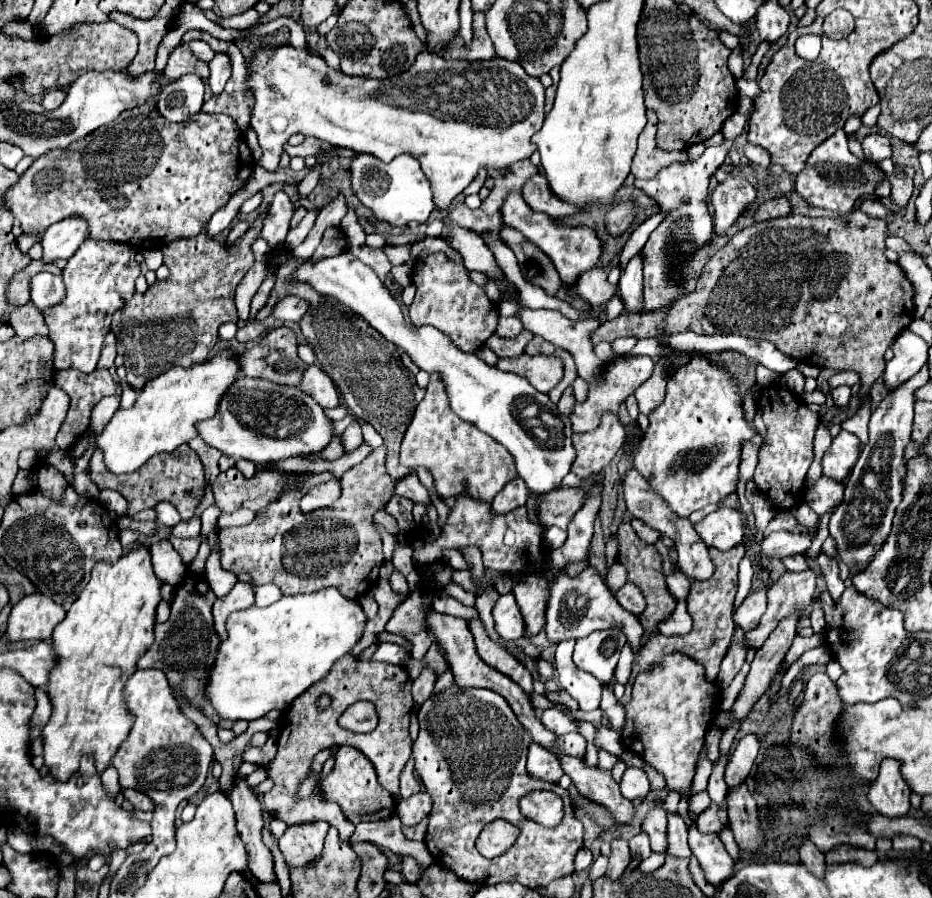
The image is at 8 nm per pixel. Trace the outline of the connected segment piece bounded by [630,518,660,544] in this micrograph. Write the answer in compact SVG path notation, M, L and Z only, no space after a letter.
M632 518L632 528L634 528L634 532L636 532L636 536L642 540L642 542L646 542L646 544L656 544L656 540L660 538L660 534L658 532L654 532L650 526L646 526L642 520L636 520L636 518Z

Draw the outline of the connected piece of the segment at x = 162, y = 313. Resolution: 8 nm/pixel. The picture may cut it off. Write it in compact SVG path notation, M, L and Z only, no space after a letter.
M260 214L248 232L232 246L220 244L218 238L210 238L206 224L198 236L174 240L162 248L170 276L150 286L150 290L144 294L144 320L140 320L136 326L110 326L118 338L118 354L124 358L124 366L128 370L126 382L134 390L140 390L146 380L166 372L170 366L190 366L194 362L208 360L210 350L218 342L218 326L222 322L238 320L234 290L244 274L254 266L252 244L258 240L264 216L266 214Z

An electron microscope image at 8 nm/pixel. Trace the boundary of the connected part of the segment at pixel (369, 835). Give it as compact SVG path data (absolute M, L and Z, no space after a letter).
M392 814L388 820L378 820L378 822L362 822L356 826L356 840L368 840L374 844L380 844L382 848L388 848L396 854L412 856L416 858L422 866L428 866L434 862L434 858L428 854L428 848L424 842L408 840L402 832L402 822L396 814Z

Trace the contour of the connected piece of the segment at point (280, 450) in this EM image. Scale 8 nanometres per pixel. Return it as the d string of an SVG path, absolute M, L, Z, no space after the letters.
M240 376L224 394L220 402L220 410L214 418L196 424L198 434L210 444L218 448L222 454L232 458L246 458L252 462L268 462L268 460L286 460L290 456L300 456L308 452L322 452L334 438L334 422L324 414L318 402L312 396L306 396L296 386L280 386L268 380L246 378Z

